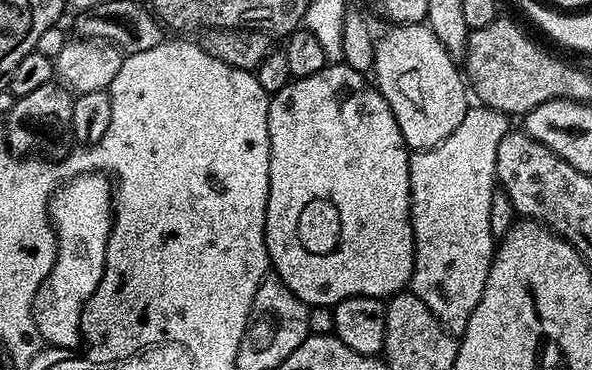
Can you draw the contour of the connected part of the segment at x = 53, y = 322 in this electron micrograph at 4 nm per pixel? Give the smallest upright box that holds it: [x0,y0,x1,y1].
[33,172,114,346]

